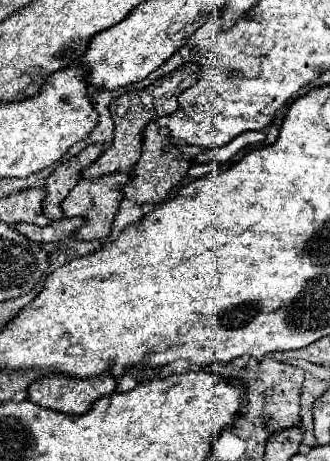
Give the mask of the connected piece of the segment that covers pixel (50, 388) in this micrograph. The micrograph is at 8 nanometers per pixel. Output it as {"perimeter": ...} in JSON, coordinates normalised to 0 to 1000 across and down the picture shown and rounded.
{"perimeter":[[[312,809],[288,822],[227,822],[197,813],[136,813],[88,835],[88,870],[173,887],[185,896],[252,900],[276,887],[282,870],[348,848],[355,826]]]}

